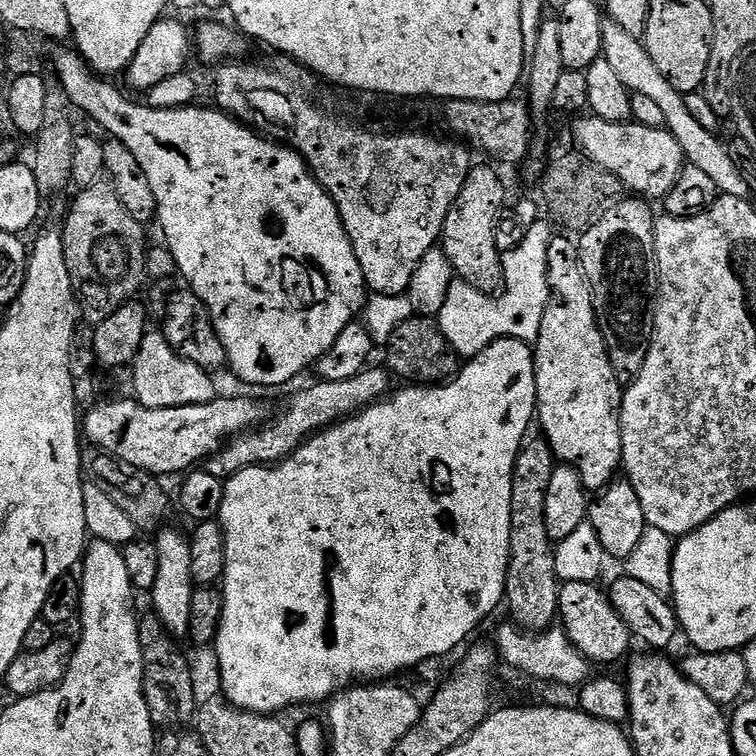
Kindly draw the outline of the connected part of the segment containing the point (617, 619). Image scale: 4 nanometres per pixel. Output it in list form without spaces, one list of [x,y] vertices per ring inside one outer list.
[[[590,582],[561,583],[558,620],[572,645],[593,665],[623,661],[629,655],[628,647],[634,644],[631,630],[609,602],[607,591]]]

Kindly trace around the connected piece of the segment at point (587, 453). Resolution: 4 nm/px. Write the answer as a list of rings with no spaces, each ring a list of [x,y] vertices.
[[[568,234],[553,235],[548,247],[548,305],[542,318],[542,330],[534,345],[536,357],[536,416],[543,439],[561,464],[569,464],[582,478],[589,493],[596,494],[617,479],[622,458],[620,433],[620,402],[622,385],[610,366],[608,347],[596,321],[592,305],[592,288],[580,265],[577,241]]]

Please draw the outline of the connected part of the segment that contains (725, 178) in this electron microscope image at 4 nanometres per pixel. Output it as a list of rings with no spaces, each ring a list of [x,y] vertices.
[[[605,19],[602,26],[602,46],[604,47],[602,58],[610,62],[611,68],[618,74],[619,80],[628,87],[632,94],[643,94],[645,98],[651,98],[660,107],[662,115],[666,117],[664,127],[668,133],[682,146],[682,154],[689,165],[698,167],[717,186],[717,193],[734,198],[748,200],[750,193],[746,182],[742,182],[742,174],[738,174],[738,168],[734,162],[730,162],[730,154],[725,141],[719,140],[720,136],[715,132],[706,130],[700,126],[697,119],[690,114],[684,102],[685,93],[674,90],[666,78],[662,78],[658,66],[654,66],[654,61],[650,54],[644,49],[644,41],[641,37],[626,34],[618,22]]]

